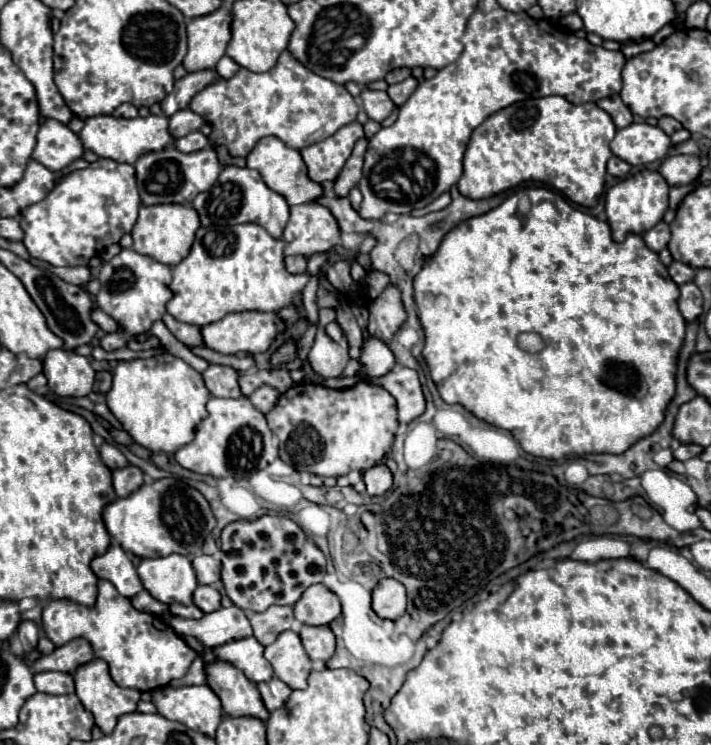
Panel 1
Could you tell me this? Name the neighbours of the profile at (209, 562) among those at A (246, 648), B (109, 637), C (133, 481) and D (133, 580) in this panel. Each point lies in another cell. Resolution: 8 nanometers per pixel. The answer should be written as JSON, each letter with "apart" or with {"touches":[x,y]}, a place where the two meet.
{"A":"apart","B":"apart","C":"apart","D":"apart"}

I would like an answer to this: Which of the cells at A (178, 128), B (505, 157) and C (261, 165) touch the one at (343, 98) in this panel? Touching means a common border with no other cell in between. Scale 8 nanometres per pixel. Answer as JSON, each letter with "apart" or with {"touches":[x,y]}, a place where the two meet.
{"A":{"touches":[198,114]},"B":"apart","C":{"touches":[275,137]}}

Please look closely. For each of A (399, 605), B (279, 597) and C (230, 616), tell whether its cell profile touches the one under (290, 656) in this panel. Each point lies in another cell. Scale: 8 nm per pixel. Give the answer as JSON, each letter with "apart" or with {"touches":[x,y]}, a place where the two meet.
{"A":"apart","B":"apart","C":"apart"}

